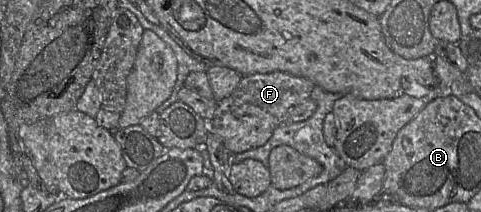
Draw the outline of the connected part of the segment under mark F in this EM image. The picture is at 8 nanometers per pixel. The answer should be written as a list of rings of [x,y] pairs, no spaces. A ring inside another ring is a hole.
[[[279,71],[243,76],[234,92],[218,101],[214,117],[208,121],[209,131],[220,136],[224,145],[232,154],[262,146],[270,139],[274,130],[286,121],[289,109],[309,98],[314,87],[314,83],[306,78]]]

